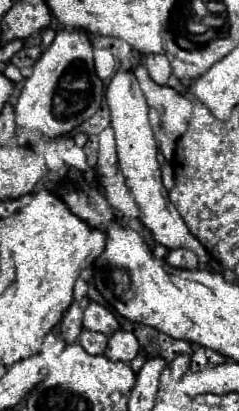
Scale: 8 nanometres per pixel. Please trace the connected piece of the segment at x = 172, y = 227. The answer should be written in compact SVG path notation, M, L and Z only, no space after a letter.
M116 72L110 86L106 88L106 102L110 108L110 120L112 128L116 132L116 146L118 146L118 164L120 172L126 178L126 184L140 208L140 220L144 226L150 228L156 242L164 244L166 248L192 248L198 256L198 260L204 264L208 262L210 254L206 248L190 234L186 228L182 216L174 208L174 204L168 198L168 190L162 184L160 178L160 164L156 160L158 156L158 142L154 138L150 120L148 120L148 104L142 96L142 90L134 78L132 72Z

